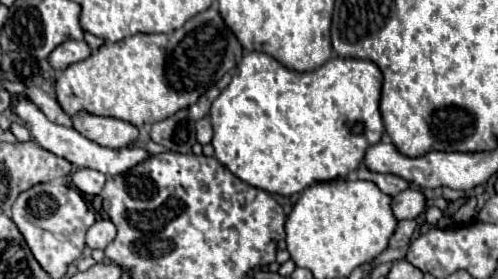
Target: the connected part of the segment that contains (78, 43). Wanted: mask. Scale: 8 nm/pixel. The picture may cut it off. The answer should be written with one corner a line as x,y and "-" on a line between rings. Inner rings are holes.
66,40
62,46
58,46
52,54
50,54
50,64
54,70
64,70
66,66
86,60
92,54
90,46
86,44
86,40

